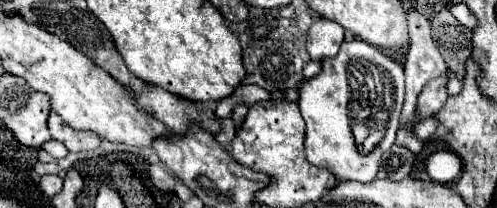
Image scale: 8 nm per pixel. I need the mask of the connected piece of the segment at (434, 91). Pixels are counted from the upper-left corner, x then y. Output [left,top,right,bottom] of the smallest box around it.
[414,74,448,124]

